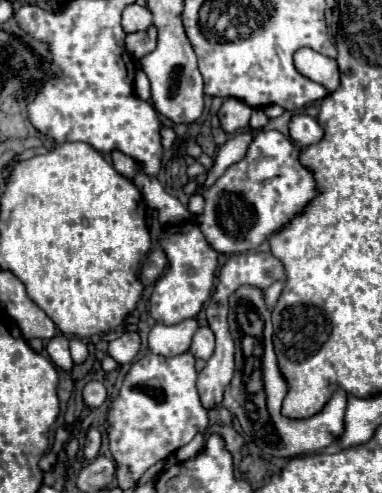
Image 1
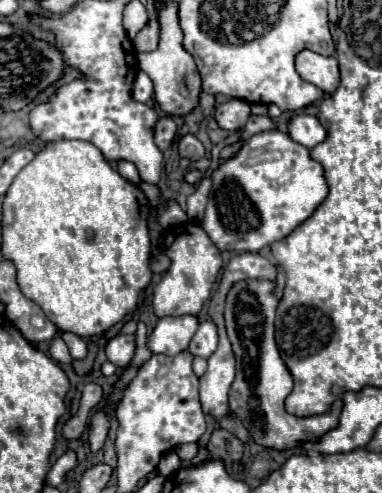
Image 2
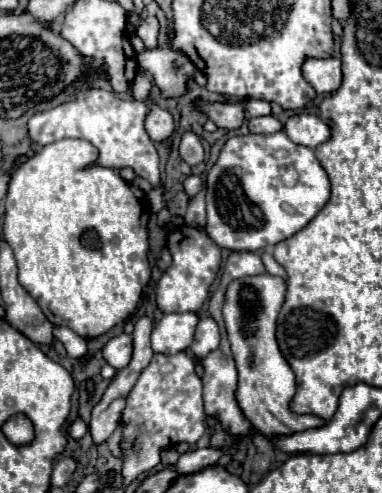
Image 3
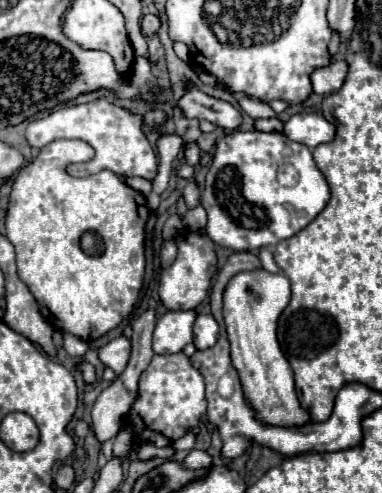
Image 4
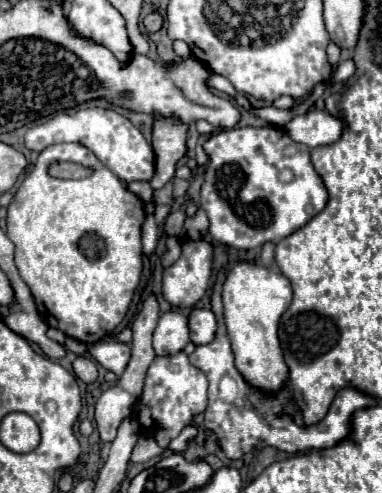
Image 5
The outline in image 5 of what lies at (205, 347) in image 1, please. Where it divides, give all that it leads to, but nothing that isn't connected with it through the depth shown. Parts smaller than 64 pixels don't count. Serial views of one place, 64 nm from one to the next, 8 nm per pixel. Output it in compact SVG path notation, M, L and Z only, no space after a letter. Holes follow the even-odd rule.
M194 308L188 318L188 328L190 328L190 340L196 346L208 344L216 332L216 318L214 318L212 310Z

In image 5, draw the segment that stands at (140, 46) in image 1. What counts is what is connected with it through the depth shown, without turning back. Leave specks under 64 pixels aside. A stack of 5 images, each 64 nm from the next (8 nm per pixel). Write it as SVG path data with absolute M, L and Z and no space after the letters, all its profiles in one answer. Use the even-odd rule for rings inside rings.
M152 12L144 18L144 26L148 32L158 32L162 28L162 24L164 24L164 18L160 16L160 12Z

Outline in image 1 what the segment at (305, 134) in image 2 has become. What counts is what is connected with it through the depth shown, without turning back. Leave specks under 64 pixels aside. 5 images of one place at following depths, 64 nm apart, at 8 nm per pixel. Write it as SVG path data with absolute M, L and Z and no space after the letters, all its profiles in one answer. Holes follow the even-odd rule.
M296 114L290 120L290 138L300 144L302 148L318 144L324 136L324 130L320 128L316 118L310 118L306 114Z

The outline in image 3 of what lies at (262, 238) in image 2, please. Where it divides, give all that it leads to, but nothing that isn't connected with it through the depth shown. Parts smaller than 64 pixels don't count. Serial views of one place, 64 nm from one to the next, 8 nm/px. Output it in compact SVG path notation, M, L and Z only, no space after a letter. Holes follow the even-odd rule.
M284 132L276 134L246 134L246 136L232 136L224 142L220 156L216 160L216 166L208 170L206 178L206 232L208 236L220 246L228 250L262 250L268 246L278 244L280 240L286 240L288 236L294 236L298 230L302 230L318 212L324 208L324 204L330 198L330 182L320 166L320 162L314 156L312 148L294 144ZM290 168L298 172L298 178L292 186L286 186L282 182L282 170Z

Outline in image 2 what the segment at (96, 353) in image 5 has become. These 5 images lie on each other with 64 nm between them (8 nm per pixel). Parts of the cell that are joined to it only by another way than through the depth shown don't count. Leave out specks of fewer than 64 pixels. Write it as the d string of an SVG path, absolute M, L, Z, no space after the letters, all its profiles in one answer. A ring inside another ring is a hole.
M118 334L106 344L106 358L118 368L126 368L136 350L134 334Z

